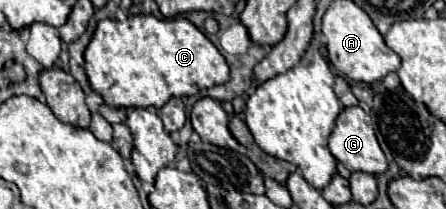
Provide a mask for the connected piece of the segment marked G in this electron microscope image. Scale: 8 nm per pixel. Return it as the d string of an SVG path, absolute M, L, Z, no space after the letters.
M351 106L351 108L343 108L343 112L337 116L337 122L335 122L335 128L331 132L331 138L329 138L329 150L331 154L351 172L367 172L367 174L373 174L373 176L379 176L387 170L387 158L375 138L375 130L371 126L371 118L369 114L359 108L359 106Z

